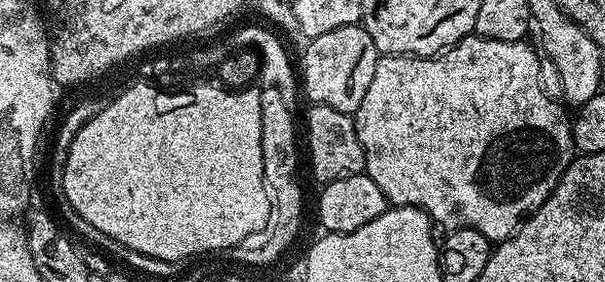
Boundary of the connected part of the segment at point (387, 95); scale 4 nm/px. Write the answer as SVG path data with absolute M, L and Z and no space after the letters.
M470 34L464 36L458 44L446 48L444 52L436 56L378 55L375 78L371 78L371 86L367 86L367 94L363 94L363 102L359 102L355 123L359 142L363 146L363 154L365 155L364 175L371 177L375 186L379 186L379 190L383 190L386 201L390 205L403 208L422 208L434 225L440 226L442 224L445 230L455 228L479 230L479 234L483 234L490 242L506 240L521 227L530 212L543 206L545 199L551 195L555 186L563 178L569 163L574 160L575 149L570 117L568 115L565 117L564 110L566 111L566 109L543 90L541 85L543 60L538 49L534 45L533 48L525 40L499 42L491 38Z

